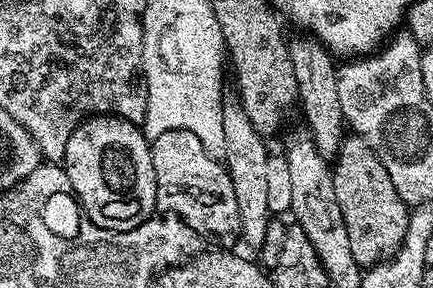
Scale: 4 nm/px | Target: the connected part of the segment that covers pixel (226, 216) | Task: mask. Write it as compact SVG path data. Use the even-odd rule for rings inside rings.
M188 131L161 133L161 137L150 140L149 146L157 181L156 208L180 219L201 237L207 234L211 239L234 240L239 234L239 214L226 166Z

